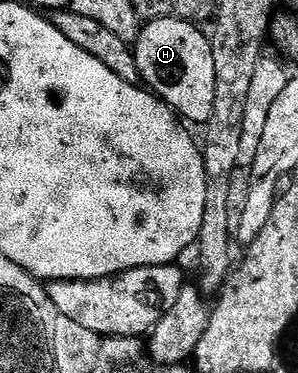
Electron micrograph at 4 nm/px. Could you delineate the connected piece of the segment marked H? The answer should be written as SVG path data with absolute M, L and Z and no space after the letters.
M150 19L142 26L135 44L141 83L172 107L182 120L198 125L209 122L215 105L213 44L210 36L201 31L204 30L200 26L178 19Z

